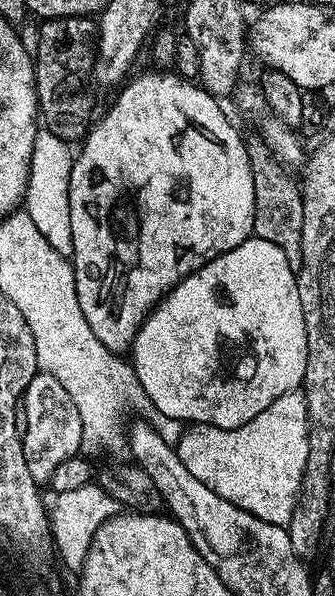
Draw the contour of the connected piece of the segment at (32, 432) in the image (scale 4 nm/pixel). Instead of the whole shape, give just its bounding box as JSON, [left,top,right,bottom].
[22,371,83,483]

